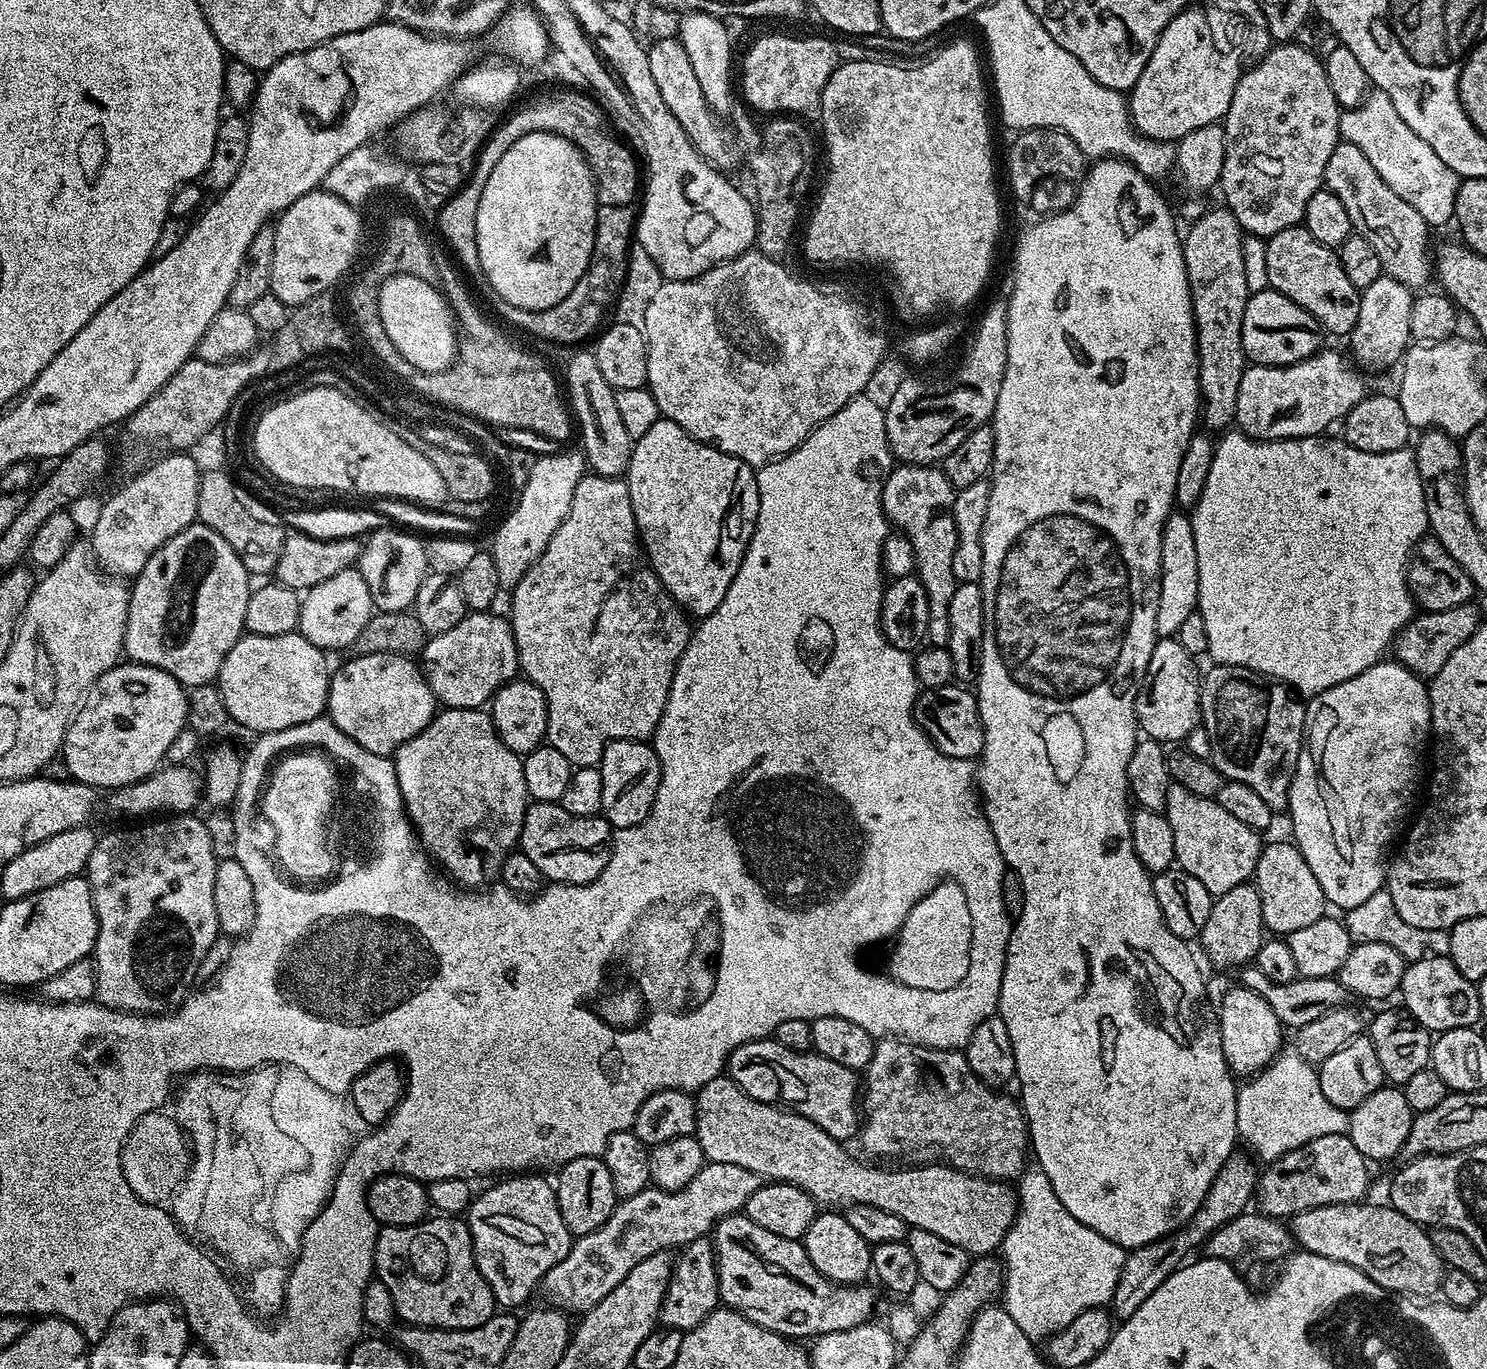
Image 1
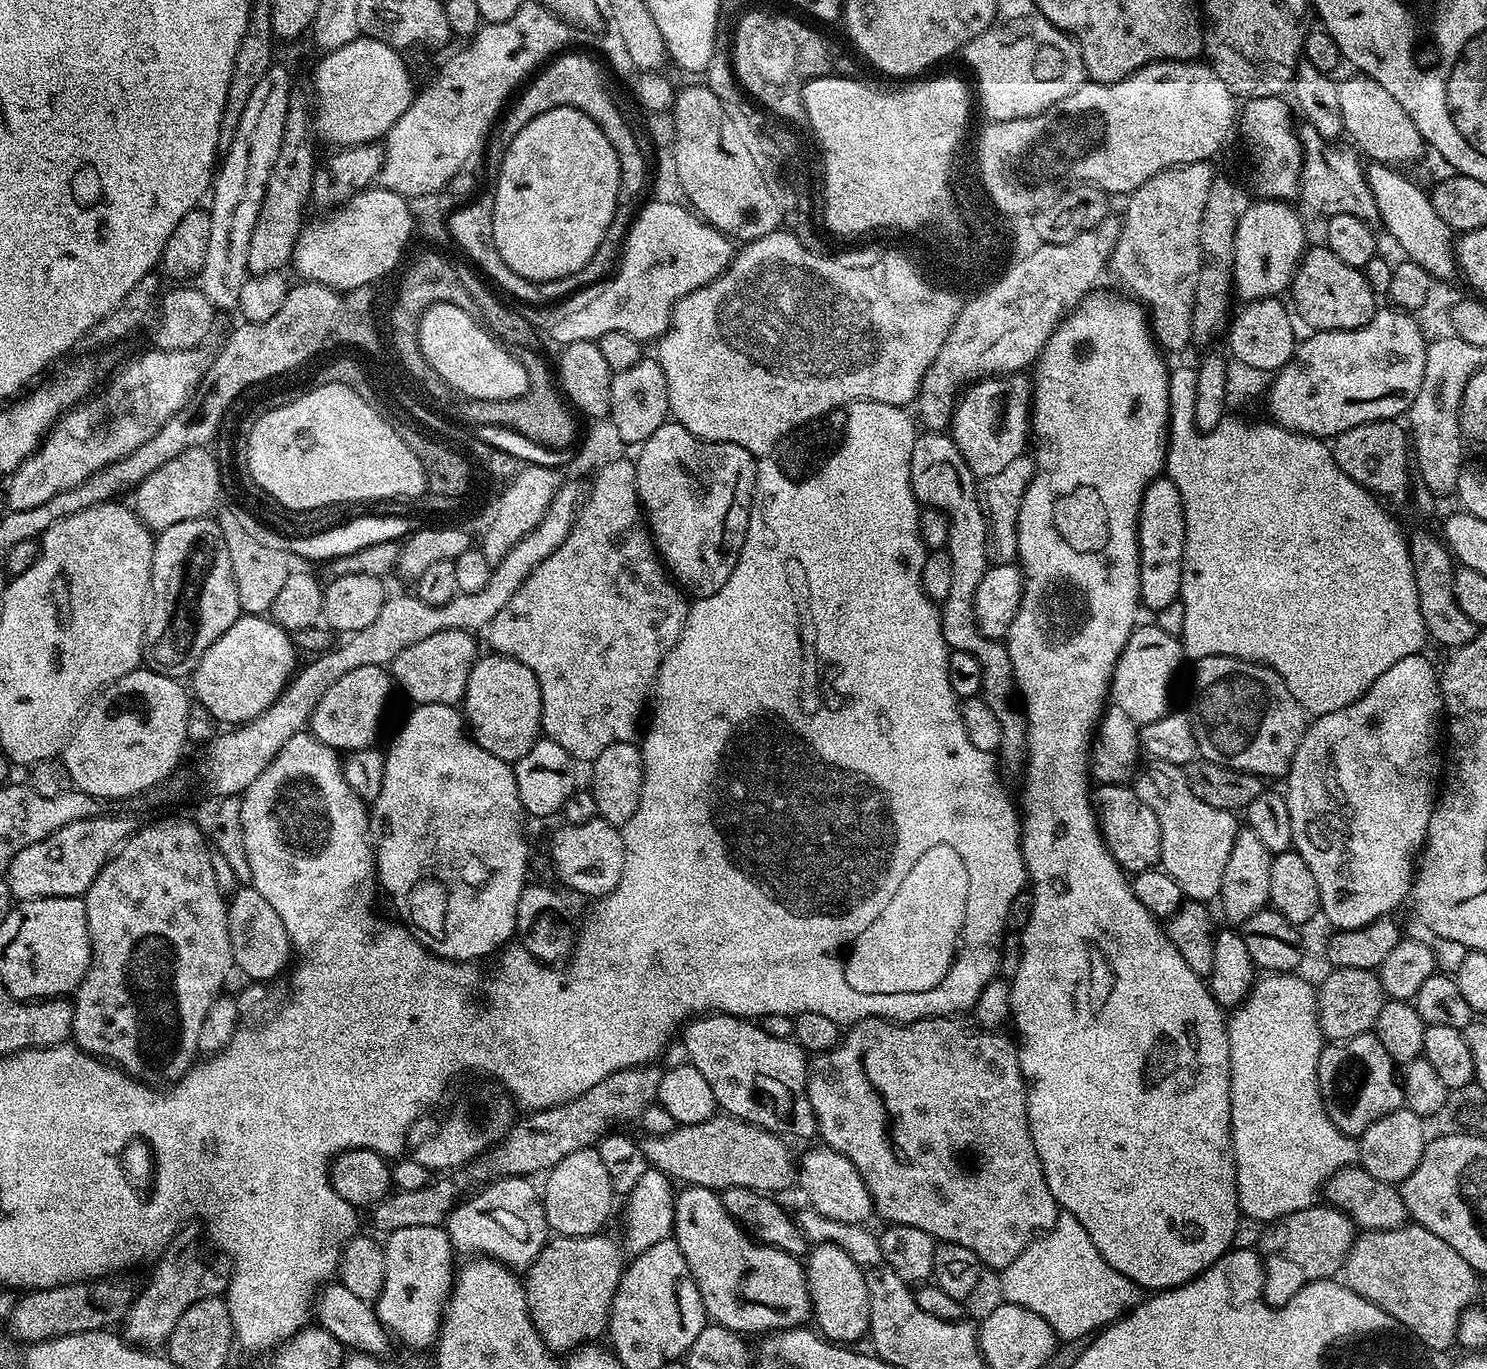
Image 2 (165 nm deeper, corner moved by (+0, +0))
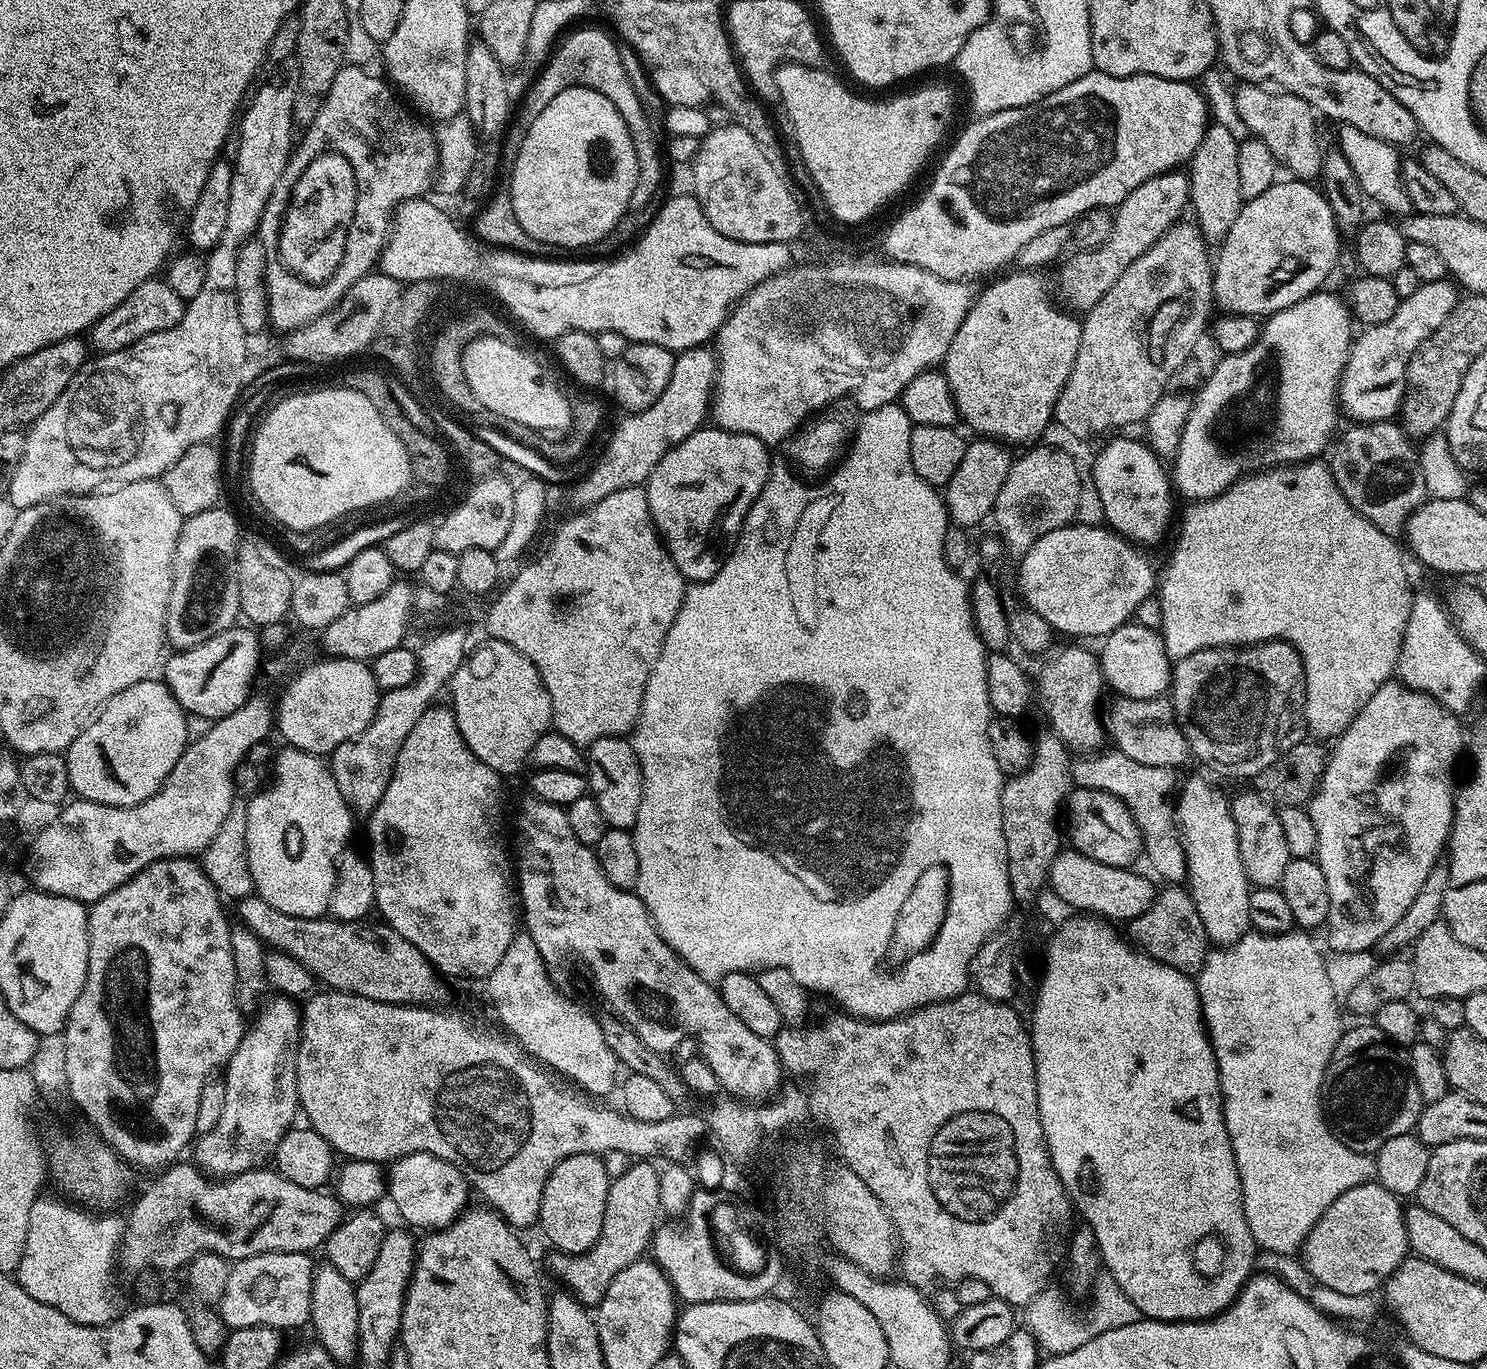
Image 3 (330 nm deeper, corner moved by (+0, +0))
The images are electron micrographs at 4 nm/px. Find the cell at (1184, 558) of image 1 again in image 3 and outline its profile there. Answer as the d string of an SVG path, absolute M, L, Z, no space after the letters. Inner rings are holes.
M1141 440L1110 441L1092 468L1093 478L1100 480L1100 502L1108 515L1107 527L1137 546L1156 544L1167 534L1174 497L1174 484L1165 461Z

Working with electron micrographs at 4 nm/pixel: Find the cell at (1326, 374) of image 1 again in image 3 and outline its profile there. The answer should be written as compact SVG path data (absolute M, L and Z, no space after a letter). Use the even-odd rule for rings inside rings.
M1447 279L1430 280L1419 285L1414 290L1414 294L1401 299L1400 305L1394 310L1386 322L1374 324L1363 329L1364 333L1357 335L1353 339L1348 356L1344 359L1344 367L1340 370L1338 381L1338 408L1341 413L1349 416L1349 421L1361 424L1375 424L1378 420L1391 421L1392 416L1401 411L1406 391L1405 380L1408 375L1408 364L1412 361L1412 356L1428 341L1432 331L1438 326L1442 326L1444 319L1452 313L1458 299L1458 288L1455 283Z

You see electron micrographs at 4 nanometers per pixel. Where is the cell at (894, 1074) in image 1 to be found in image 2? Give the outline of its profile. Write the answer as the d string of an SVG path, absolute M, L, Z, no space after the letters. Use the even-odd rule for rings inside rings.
M959 1015L931 1016L925 1020L912 1020L908 1024L881 1020L878 1016L857 1020L843 1033L836 1047L829 1052L819 1053L811 1061L808 1101L816 1116L819 1139L824 1139L821 1141L827 1147L854 1162L858 1174L862 1174L868 1192L872 1195L875 1211L882 1219L888 1220L884 1222L889 1225L916 1226L918 1230L926 1230L926 1234L936 1237L937 1241L966 1246L966 1250L974 1250L974 1254L978 1254L985 1269L1003 1270L1026 1250L1038 1234L1051 1231L1061 1216L1062 1209L1054 1194L1050 1194L1038 1150L1034 1150L1034 1138L1030 1134L1028 1121L1028 1085L1024 1083L1024 1075L1020 1069L1017 1041L1011 1035L1003 1036L1003 1031L988 1031L971 1019L964 1019L968 1018L961 1018Z

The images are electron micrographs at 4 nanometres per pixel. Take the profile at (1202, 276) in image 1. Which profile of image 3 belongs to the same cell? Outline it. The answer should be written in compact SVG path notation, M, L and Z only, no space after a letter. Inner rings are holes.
M1211 123L1188 164L1189 201L1191 207L1194 206L1194 220L1205 241L1210 244L1223 243L1244 205L1239 188L1238 146L1239 141L1233 138L1226 126Z

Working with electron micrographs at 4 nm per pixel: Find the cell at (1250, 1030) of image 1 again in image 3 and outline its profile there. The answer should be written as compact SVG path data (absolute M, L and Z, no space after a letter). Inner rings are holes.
M1190 777L1182 794L1182 804L1178 806L1178 828L1188 855L1188 884L1192 901L1197 904L1208 939L1216 946L1234 946L1252 928L1252 892L1241 868L1236 823L1229 799L1225 799L1202 777Z

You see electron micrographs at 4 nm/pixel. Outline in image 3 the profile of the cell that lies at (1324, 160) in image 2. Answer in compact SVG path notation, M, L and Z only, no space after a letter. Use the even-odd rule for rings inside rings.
M1241 83L1239 87L1234 92L1236 108L1251 135L1264 142L1277 165L1285 164L1295 179L1315 181L1322 172L1322 147L1316 141L1318 116L1312 105L1289 92L1269 90L1259 84Z

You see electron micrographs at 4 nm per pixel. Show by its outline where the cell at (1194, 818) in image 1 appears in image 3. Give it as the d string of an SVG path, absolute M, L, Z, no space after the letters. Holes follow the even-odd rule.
M1104 750L1099 754L1084 754L1079 758L1072 760L1072 779L1077 788L1101 788L1129 802L1136 800L1135 807L1138 809L1139 815L1142 817L1146 828L1146 852L1152 855L1152 864L1156 867L1155 875L1157 877L1165 876L1166 879L1172 880L1168 882L1180 882L1186 876L1186 853L1185 845L1182 843L1181 837L1178 835L1178 828L1174 820L1174 802L1172 806L1172 791L1176 788L1176 768L1163 768L1162 766L1146 766L1145 763L1134 762L1133 758L1128 758L1126 754L1117 750Z

